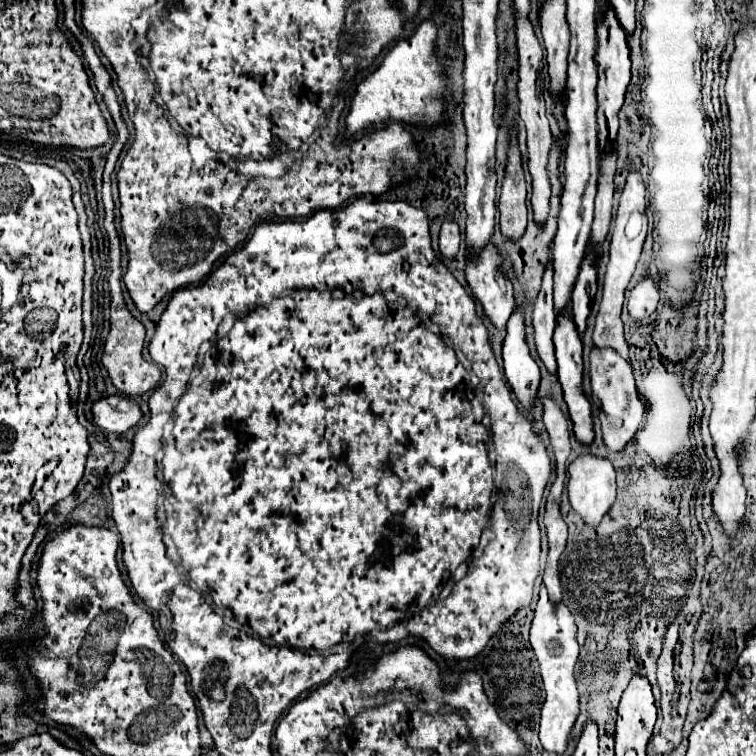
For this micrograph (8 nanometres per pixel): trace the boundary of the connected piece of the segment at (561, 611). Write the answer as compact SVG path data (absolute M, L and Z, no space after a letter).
M540 586L540 600L534 610L534 620L530 628L530 644L540 664L540 674L546 690L546 700L542 706L540 718L540 742L544 750L562 754L566 750L568 734L578 716L578 688L574 680L574 666L578 660L578 642L576 642L576 622L564 602L552 604L546 592L546 586Z

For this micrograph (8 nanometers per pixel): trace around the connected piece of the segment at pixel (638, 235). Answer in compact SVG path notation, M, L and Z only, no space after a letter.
M630 172L626 186L624 186L624 192L618 200L618 212L616 212L614 232L612 232L612 242L610 242L610 260L608 260L606 274L604 274L604 294L602 294L602 302L600 302L600 310L598 310L596 326L594 326L594 334L592 334L592 340L596 346L616 348L616 352L620 352L626 360L628 360L628 344L624 340L620 312L622 312L622 302L624 302L624 290L626 290L626 286L634 274L636 262L638 262L640 252L642 252L646 228L648 228L646 188L644 188L642 176L638 172Z

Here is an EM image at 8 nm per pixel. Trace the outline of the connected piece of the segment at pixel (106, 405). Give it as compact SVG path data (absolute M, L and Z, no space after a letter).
M110 394L92 404L94 424L106 432L122 434L142 420L142 410L138 402L124 394Z

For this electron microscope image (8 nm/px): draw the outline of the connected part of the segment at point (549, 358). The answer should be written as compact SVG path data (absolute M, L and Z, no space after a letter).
M550 244L550 260L548 266L544 270L542 276L542 286L540 286L540 294L536 298L536 306L534 306L534 340L538 346L538 354L544 362L544 366L550 372L556 372L556 358L554 358L554 344L552 344L552 332L554 332L554 324L556 324L556 314L554 314L554 302L552 302L552 246Z

